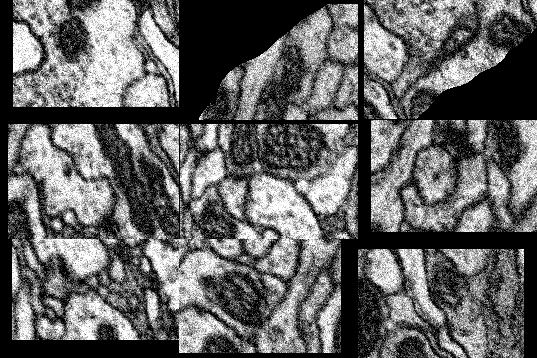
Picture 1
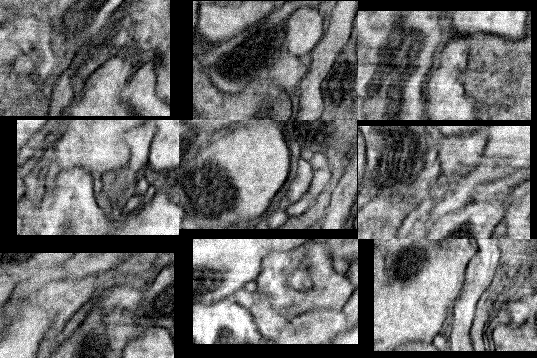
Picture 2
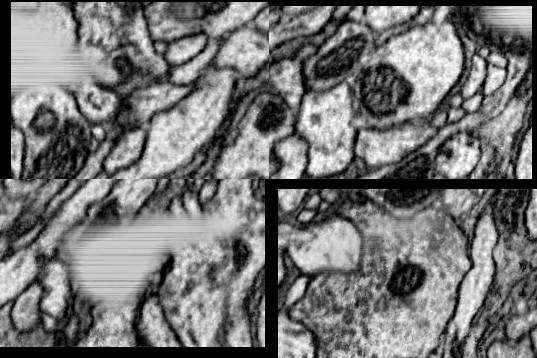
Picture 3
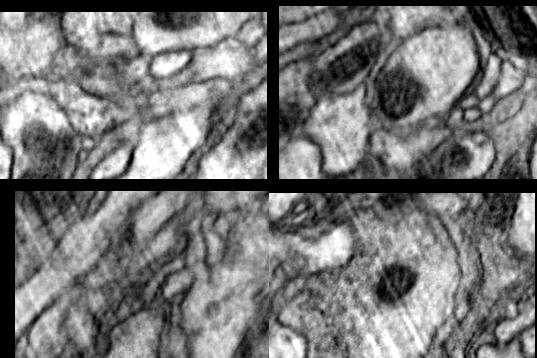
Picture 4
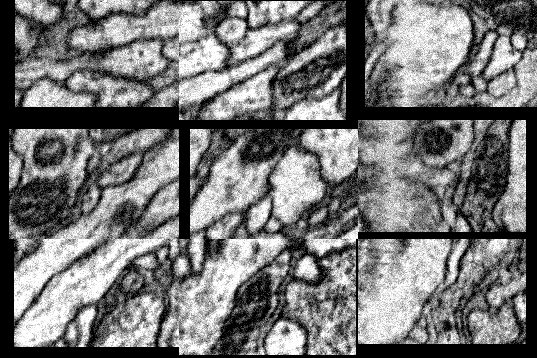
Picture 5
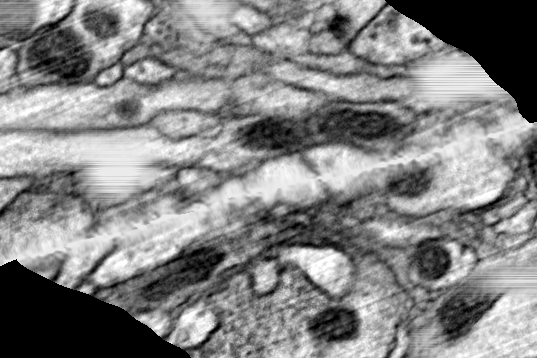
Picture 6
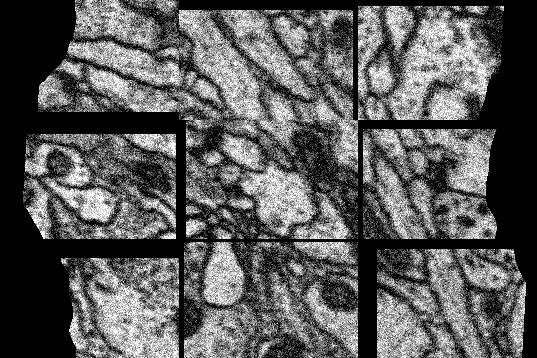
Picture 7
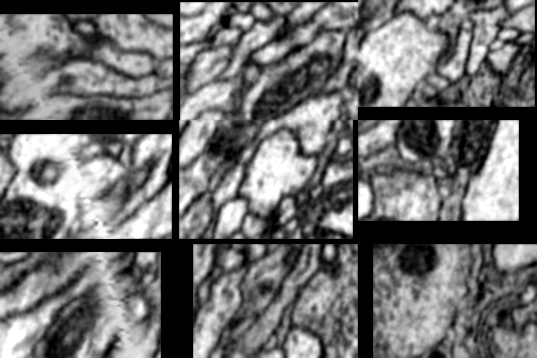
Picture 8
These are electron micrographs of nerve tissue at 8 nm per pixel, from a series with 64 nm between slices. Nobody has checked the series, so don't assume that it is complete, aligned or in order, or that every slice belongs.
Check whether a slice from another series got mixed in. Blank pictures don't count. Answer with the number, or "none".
none

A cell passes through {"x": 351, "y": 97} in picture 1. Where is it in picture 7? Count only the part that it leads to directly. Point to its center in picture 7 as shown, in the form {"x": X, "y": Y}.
{"x": 375, "y": 112}

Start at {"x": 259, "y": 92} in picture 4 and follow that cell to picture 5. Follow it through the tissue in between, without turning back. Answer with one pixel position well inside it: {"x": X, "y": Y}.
{"x": 252, "y": 96}

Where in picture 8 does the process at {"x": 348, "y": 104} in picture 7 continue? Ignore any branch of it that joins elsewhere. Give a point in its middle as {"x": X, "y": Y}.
{"x": 209, "y": 64}

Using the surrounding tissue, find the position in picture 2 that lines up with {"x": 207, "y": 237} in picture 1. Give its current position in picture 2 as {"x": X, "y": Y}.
{"x": 83, "y": 341}

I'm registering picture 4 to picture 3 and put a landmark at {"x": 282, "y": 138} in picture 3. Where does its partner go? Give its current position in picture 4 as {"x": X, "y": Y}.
{"x": 298, "y": 138}

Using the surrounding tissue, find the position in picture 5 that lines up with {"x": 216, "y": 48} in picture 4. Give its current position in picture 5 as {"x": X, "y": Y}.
{"x": 204, "y": 44}

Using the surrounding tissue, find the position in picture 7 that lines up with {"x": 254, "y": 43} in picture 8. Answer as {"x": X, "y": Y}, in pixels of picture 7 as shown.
{"x": 405, "y": 184}

